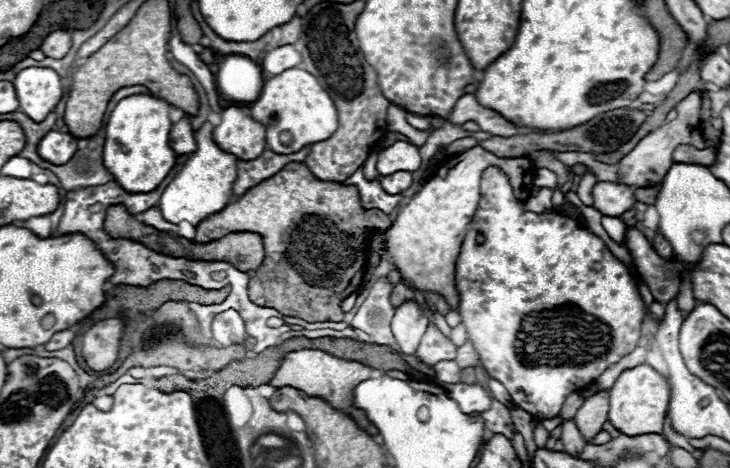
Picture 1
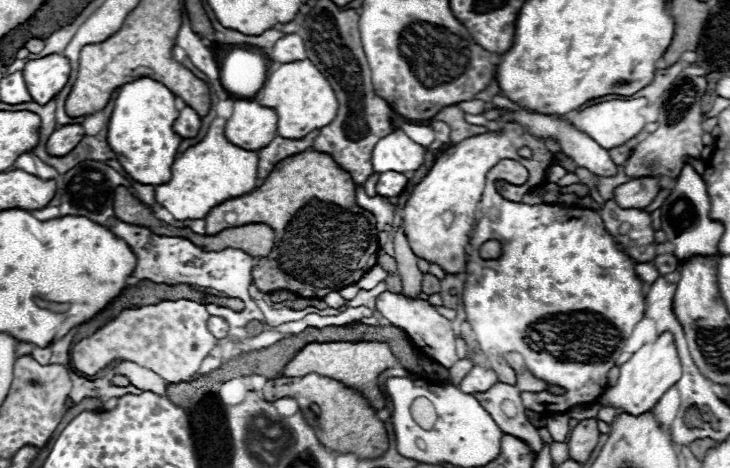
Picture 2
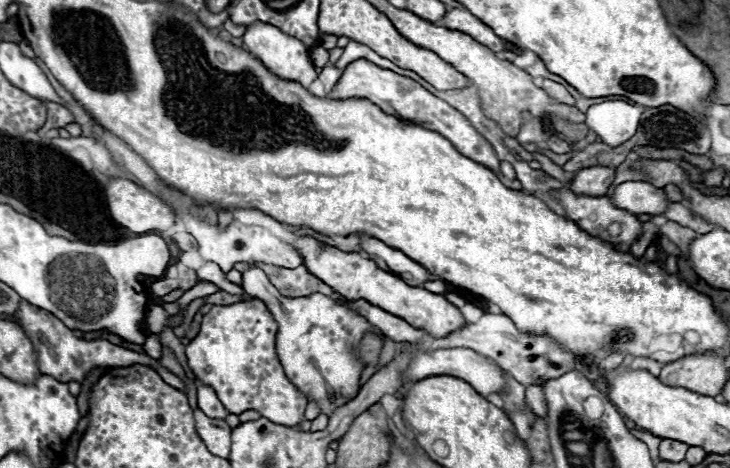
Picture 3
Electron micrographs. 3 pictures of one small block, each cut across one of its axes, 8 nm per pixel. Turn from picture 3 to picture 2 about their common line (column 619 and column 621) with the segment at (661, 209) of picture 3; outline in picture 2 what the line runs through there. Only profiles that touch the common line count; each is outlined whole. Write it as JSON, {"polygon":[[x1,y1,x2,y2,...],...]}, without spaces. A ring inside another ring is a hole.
{"polygon":[[634,178,616,188,614,200,620,208,646,208,660,192,660,178]]}

